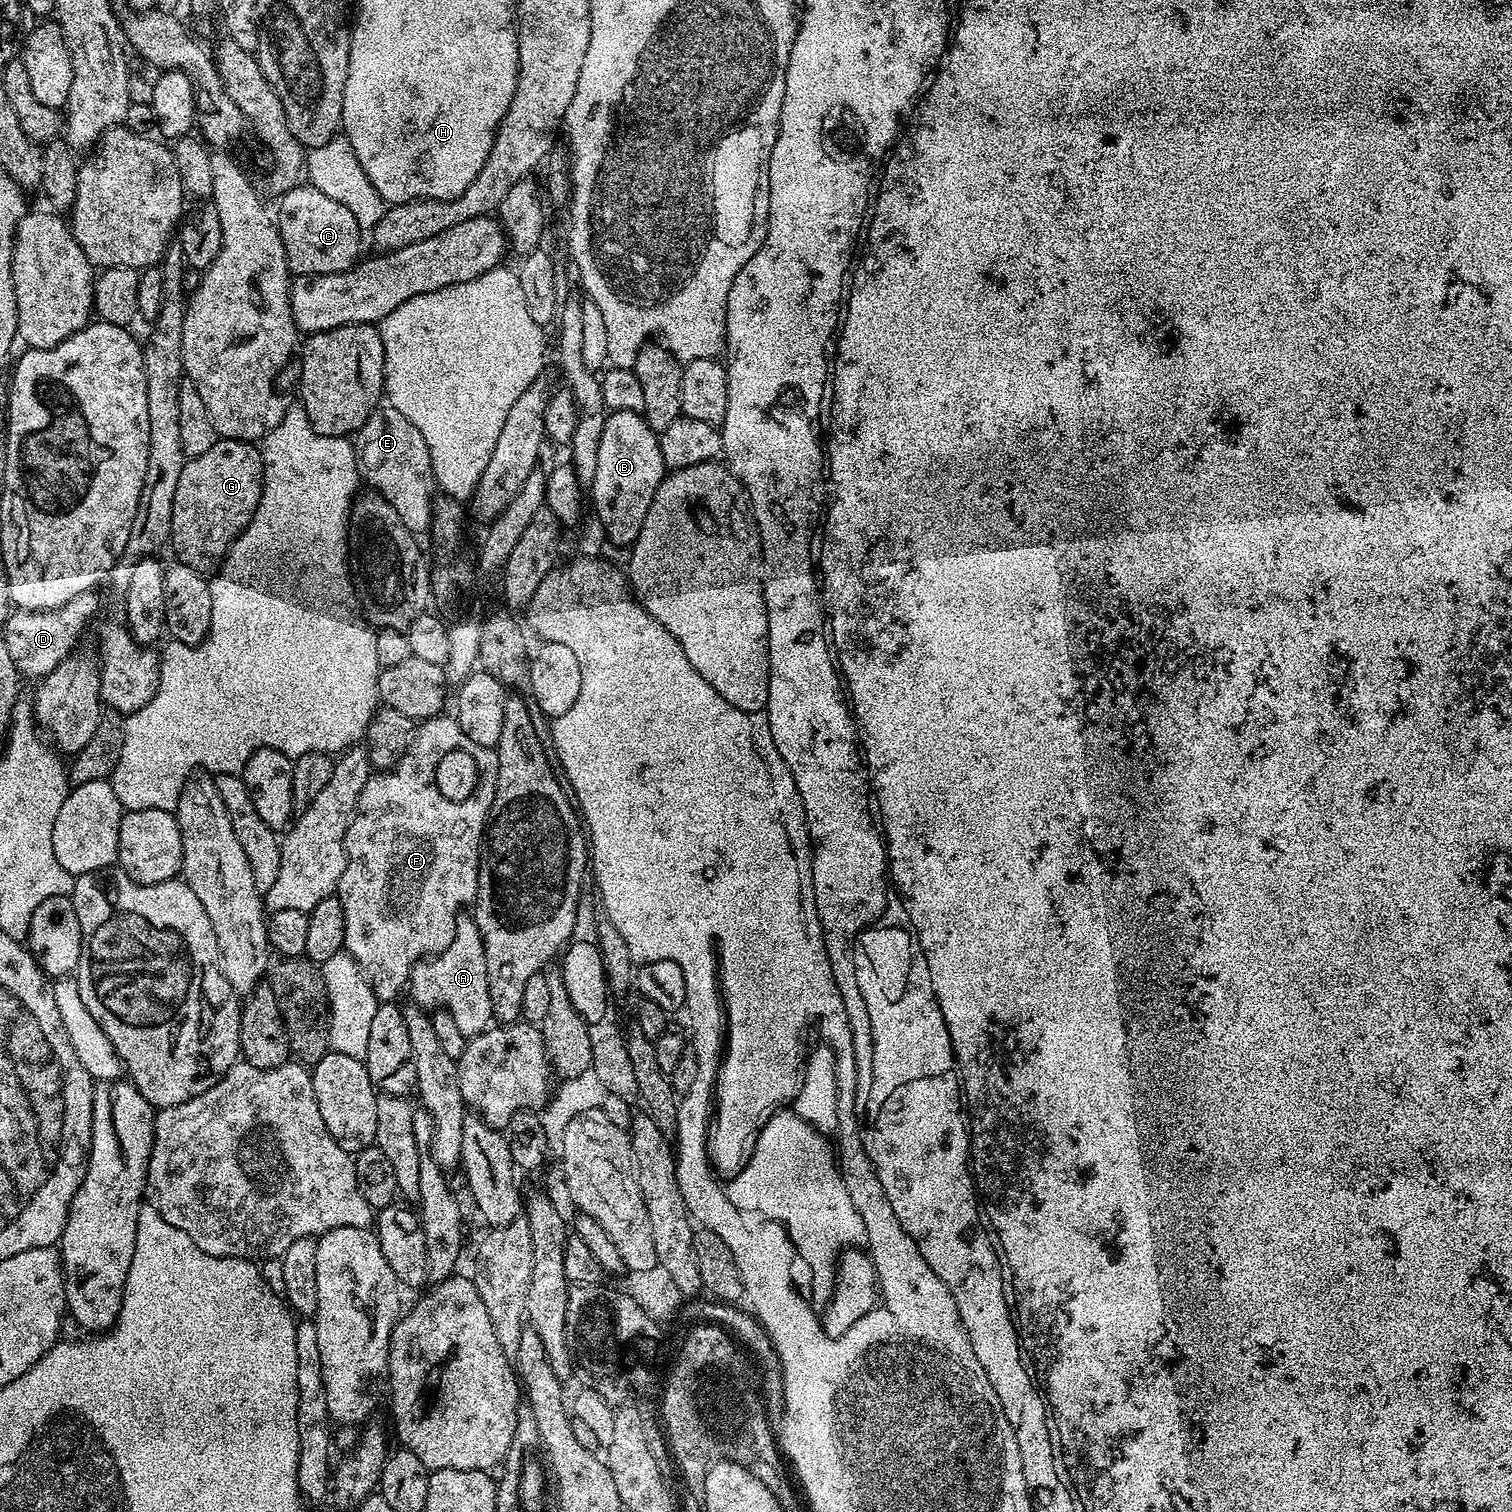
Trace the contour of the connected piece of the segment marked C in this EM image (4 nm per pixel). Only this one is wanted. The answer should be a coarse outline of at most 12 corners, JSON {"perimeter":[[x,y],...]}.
{"perimeter":[[307,182],[279,200],[293,277],[338,274],[362,256],[342,202]]}

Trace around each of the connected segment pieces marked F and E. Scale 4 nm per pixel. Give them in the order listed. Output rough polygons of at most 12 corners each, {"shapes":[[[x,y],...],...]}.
{"shapes":[[[441,714],[373,771],[334,893],[380,1002],[454,942],[494,790],[442,822]],[[391,406],[354,433],[361,481],[413,534],[438,492],[426,438]]]}

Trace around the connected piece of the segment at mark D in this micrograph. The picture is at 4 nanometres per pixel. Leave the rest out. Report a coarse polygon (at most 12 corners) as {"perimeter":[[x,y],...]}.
{"perimeter":[[97,593],[53,612],[16,610],[2,639],[21,677],[42,678],[73,655]]}

